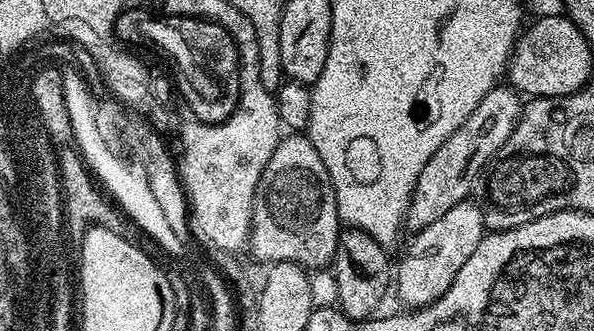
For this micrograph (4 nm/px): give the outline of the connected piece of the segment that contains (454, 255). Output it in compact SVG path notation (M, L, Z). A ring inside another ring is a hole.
M467 200L448 208L448 212L444 212L444 216L440 216L440 220L432 220L432 224L428 224L411 237L414 239L411 240L410 247L407 248L406 255L402 258L402 263L399 266L397 263L396 266L398 298L404 305L427 305L426 307L429 307L437 302L440 296L444 296L444 292L448 292L452 280L456 280L456 272L460 272L460 268L464 268L468 256L472 256L472 252L476 252L476 248L484 237L484 210L481 205L473 206L472 203L473 201Z

